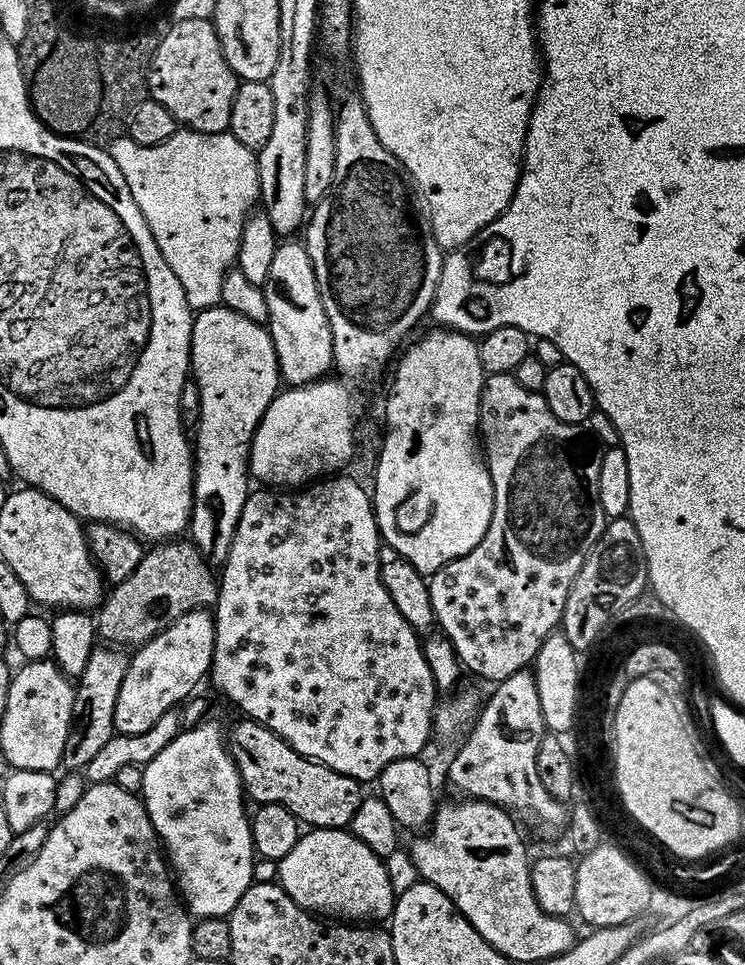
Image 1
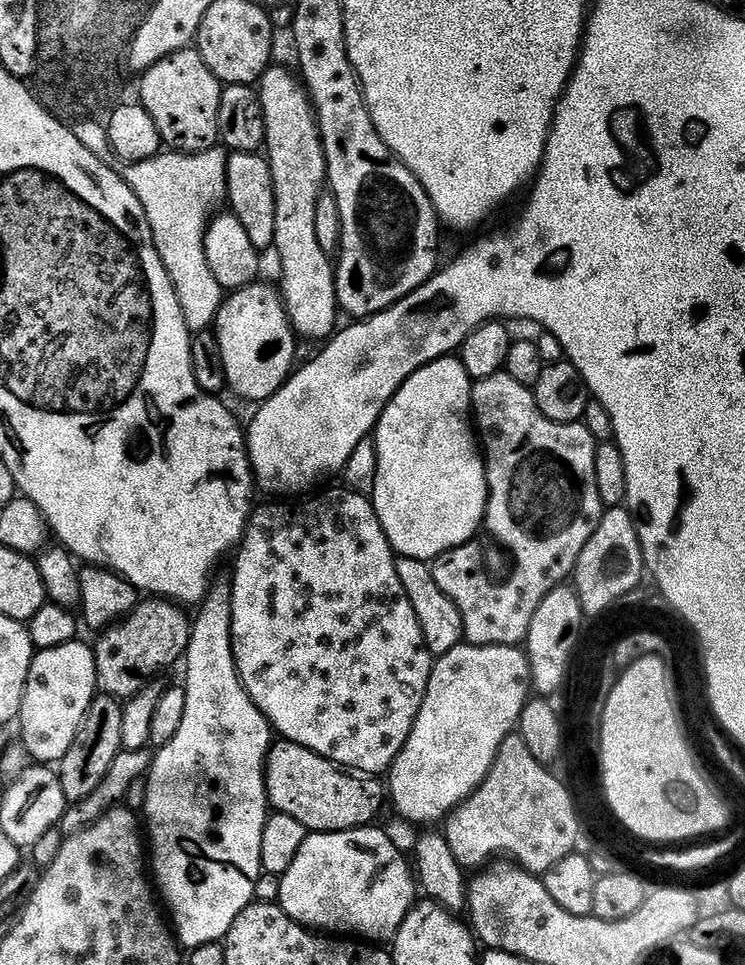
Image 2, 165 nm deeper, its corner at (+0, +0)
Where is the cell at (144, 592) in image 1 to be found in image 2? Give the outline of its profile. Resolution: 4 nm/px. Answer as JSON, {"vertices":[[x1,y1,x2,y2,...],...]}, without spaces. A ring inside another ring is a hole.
{"vertices":[[144,598,121,620,103,629,92,648,97,689,123,702,141,692,160,668,170,667,175,660,177,663,184,655,190,631,190,616,184,612,163,598]]}

